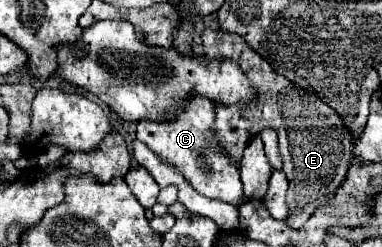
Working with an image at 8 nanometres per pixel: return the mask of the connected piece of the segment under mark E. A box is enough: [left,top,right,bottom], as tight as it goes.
[202,29,352,227]

